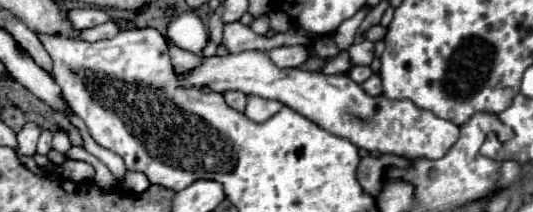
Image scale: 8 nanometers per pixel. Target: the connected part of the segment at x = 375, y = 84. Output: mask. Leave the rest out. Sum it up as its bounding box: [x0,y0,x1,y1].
[361,73,383,95]

